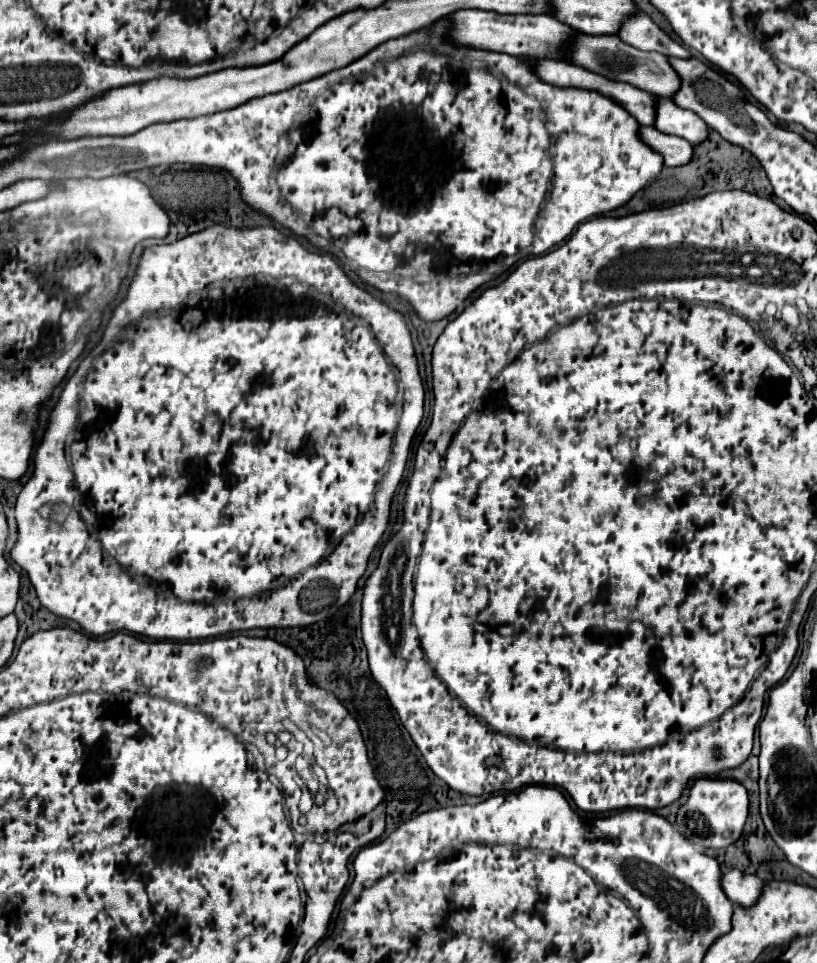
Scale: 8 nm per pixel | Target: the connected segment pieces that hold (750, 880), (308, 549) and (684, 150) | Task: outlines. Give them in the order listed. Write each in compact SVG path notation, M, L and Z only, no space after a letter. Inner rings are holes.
M729 870L721 876L721 888L733 904L749 906L755 904L755 900L759 898L763 882L757 876L743 874L739 870Z
M213 224L213 226L207 226L207 228L205 228L205 230L201 230L201 232L195 232L195 234L189 234L189 236L185 236L185 238L181 238L181 240L177 240L177 242L171 242L171 244L155 244L155 246L149 246L149 248L145 248L145 250L143 250L143 252L141 252L141 256L139 256L139 266L137 266L137 270L135 270L135 276L133 276L133 280L131 280L131 282L129 282L129 288L127 288L127 296L125 296L125 298L123 298L123 302L119 302L119 304L117 304L117 306L115 306L115 308L113 308L113 310L111 310L111 316L109 316L109 320L107 320L107 324L105 324L105 328L103 328L103 334L101 334L101 340L99 340L99 342L98 342L98 343L97 343L97 345L96 345L96 346L95 346L95 347L94 347L94 348L92 348L92 349L90 349L90 350L89 350L89 351L88 351L88 353L87 353L87 354L86 354L86 355L85 355L85 356L84 356L84 357L83 357L83 358L82 358L82 359L81 359L81 362L80 362L80 365L79 365L79 367L78 367L78 368L77 368L77 370L75 370L75 374L73 374L73 376L71 376L71 378L69 378L69 380L67 380L67 382L65 382L65 386L63 386L63 392L61 392L61 396L59 396L59 400L57 400L57 404L55 404L55 406L53 406L53 410L51 410L51 412L49 412L49 420L47 420L47 428L45 428L45 432L43 432L43 440L41 440L41 444L39 444L39 448L37 448L37 452L35 452L35 470L33 470L33 474L31 474L31 478L29 478L29 480L27 480L27 484L23 484L23 488L21 488L21 492L19 492L19 494L17 494L17 504L15 504L15 520L17 520L17 540L15 540L15 544L13 544L13 548L11 548L11 560L13 560L13 562L17 562L17 564L19 564L19 566L21 566L21 568L23 568L23 570L25 570L25 572L27 572L27 574L29 574L29 578L31 578L31 584L33 584L33 586L35 586L35 592L37 592L37 596L39 596L39 600L41 600L41 604L43 604L43 606L45 606L45 608L47 608L47 610L51 610L51 612L53 612L53 614L57 614L57 616L63 616L63 618L69 618L69 620L75 620L75 622L77 622L77 624L79 624L79 626L81 626L81 628L83 628L83 630L85 630L85 632L89 632L89 634L93 634L93 636L103 636L103 634L113 634L113 632L123 632L123 630L125 630L125 632L133 632L133 634L143 634L143 636L151 636L151 638L173 638L173 640L199 640L199 638L211 638L211 636L213 636L213 638L215 638L215 636L223 636L223 634L231 634L231 632L239 632L239 630L249 630L249 628L277 628L277 626L283 626L283 628L291 628L291 626L309 626L309 624L315 624L315 622L321 622L321 620L325 620L325 618L329 618L329 616L333 616L333 612L337 612L337 610L339 610L339 608L341 608L341 606L345 606L345 604L347 604L347 602L349 602L349 600L351 600L351 596L353 596L353 594L355 594L355 590L357 590L357 584L359 584L359 580L361 580L361 576L363 576L363 574L365 574L365 570L367 570L367 562L369 562L369 556L371 556L371 552L373 552L373 550L375 550L375 546L377 546L377 544L379 544L379 540L381 540L381 536L383 536L383 534L385 534L385 530L387 530L387 526L389 526L389 516L391 516L391 502L393 502L393 496L395 496L395 492L396 492L396 489L397 489L397 487L398 487L398 486L399 486L399 484L400 484L400 482L401 482L401 481L402 481L402 476L403 476L403 470L405 470L405 466L406 466L406 463L407 463L407 459L408 459L408 455L409 455L409 452L410 452L410 447L411 447L411 444L412 444L412 442L413 442L413 438L414 438L414 437L415 437L415 435L416 435L416 431L417 431L417 429L418 429L418 427L419 427L419 425L420 425L420 422L421 422L421 420L422 420L422 418L423 418L423 415L424 415L424 395L425 395L425 388L424 388L424 382L423 382L423 380L422 380L422 379L421 379L421 376L419 376L419 364L417 364L417 356L415 356L415 348L413 348L413 340L411 340L411 332L409 332L409 328L407 328L407 322L405 322L405 314L401 314L401 312L397 312L397 310L393 310L393 308L389 308L389 306L387 306L387 304L385 304L385 302L381 302L381 300L377 300L377 298L375 298L375 296L373 296L373 294L371 294L371 292L367 292L367 290L363 290L363 288L361 288L361 286L357 286L357 284L355 284L355 282L351 282L351 278L349 278L349 276L347 276L347 274L345 274L345 272L343 272L343 268L341 268L341 266L339 266L339 264L337 264L337 262L335 262L335 260L333 260L333 256L331 256L331 254L325 254L325 252L313 252L313 250L307 250L307 248L305 248L305 246L303 246L303 244L301 244L301 240L299 240L299 238L293 238L293 236L291 236L291 234L287 234L287 232L285 232L285 230L281 230L281 228L275 228L275 226L255 226L255 228L235 228L235 226L225 226L225 224ZM187 294L191 294L191 296L189 296L189 298L187 298L187 300L185 300L185 302L183 302L183 304L181 304L181 300L179 300L179 298L181 298L181 296L183 296L183 298L185 298L185 296L187 296ZM297 580L303 580L303 584L301 584L301 586L303 586L303 588L283 588L283 586L289 586L289 584L291 584L291 582L297 582ZM265 594L271 594L271 602L235 602L235 600L239 600L239 598L247 598L247 596L265 596Z
M639 126L639 138L663 156L665 166L683 166L693 156L693 146L687 140L663 134L653 126Z

